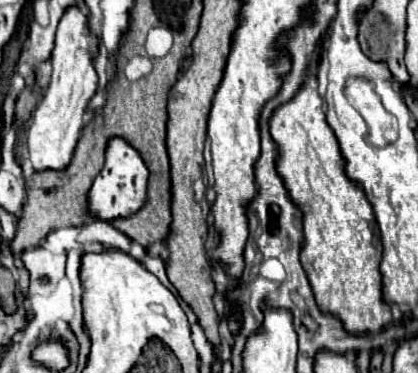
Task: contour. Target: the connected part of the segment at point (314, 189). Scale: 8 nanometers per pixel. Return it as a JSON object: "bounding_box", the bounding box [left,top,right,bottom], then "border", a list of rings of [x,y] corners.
{"bounding_box":[270,67,392,333],"border":[[[316,67],[310,69],[302,87],[292,95],[292,99],[274,109],[270,117],[270,135],[278,149],[276,173],[282,179],[284,189],[288,191],[288,199],[302,211],[304,243],[300,249],[300,261],[308,273],[318,305],[322,305],[322,309],[330,313],[338,313],[338,319],[346,325],[346,331],[350,333],[376,333],[388,327],[392,323],[392,313],[390,305],[382,299],[382,243],[378,225],[374,219],[372,205],[364,195],[364,189],[346,175],[346,159],[340,153],[340,145],[334,137],[334,131],[326,123],[324,99],[318,93]]]}

